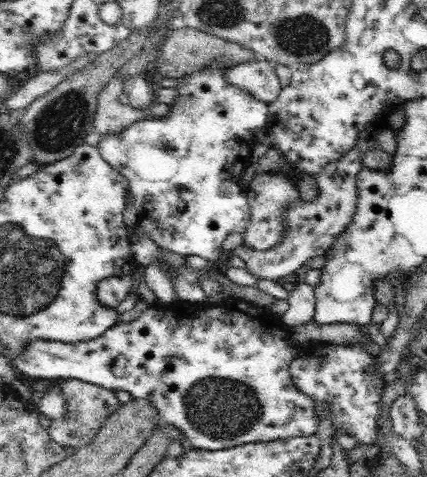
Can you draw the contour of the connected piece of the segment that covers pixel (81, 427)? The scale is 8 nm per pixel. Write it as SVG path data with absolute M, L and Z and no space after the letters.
M76 378L61 380L59 387L64 395L67 411L63 419L52 419L50 421L50 426L48 426L50 436L54 442L65 448L86 446L94 440L106 418L110 418L119 408L118 399L114 391L91 382L78 381Z

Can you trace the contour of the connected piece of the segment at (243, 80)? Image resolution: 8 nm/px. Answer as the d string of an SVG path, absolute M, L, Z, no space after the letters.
M264 58L231 65L225 78L230 84L265 103L271 103L283 89L275 71L275 64Z

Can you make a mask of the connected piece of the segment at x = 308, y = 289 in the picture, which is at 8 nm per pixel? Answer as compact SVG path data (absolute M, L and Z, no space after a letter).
M298 284L289 292L288 310L283 314L283 323L288 327L302 326L312 320L315 312L314 286L310 284Z

